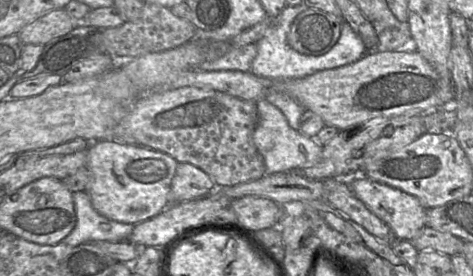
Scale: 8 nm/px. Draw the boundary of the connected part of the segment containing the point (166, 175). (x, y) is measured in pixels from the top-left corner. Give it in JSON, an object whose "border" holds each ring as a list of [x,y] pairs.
{"border":[[[109,140],[94,141],[87,149],[86,167],[91,172],[88,194],[102,216],[125,224],[137,224],[159,215],[170,205],[171,182],[178,162],[148,147]]]}

